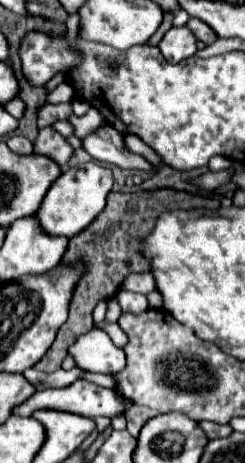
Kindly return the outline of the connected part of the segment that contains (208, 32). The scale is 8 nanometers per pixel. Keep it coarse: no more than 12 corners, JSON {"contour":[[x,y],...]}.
{"contour":[[190,17],[186,27],[206,45],[216,39],[216,33],[198,19]]}

